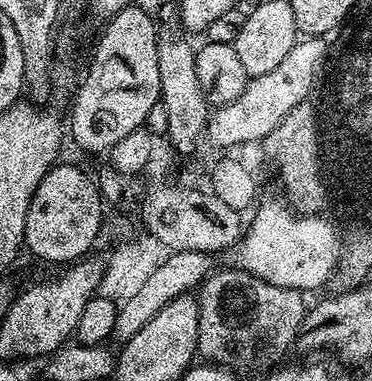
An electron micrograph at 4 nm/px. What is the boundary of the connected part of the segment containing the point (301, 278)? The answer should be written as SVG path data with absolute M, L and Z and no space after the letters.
M285 200L257 202L253 210L254 222L249 222L244 236L236 248L229 254L229 264L235 269L244 271L256 279L264 279L264 283L272 283L285 289L318 289L326 280L335 276L338 259L344 252L344 241L338 238L339 226L326 215L299 215Z

